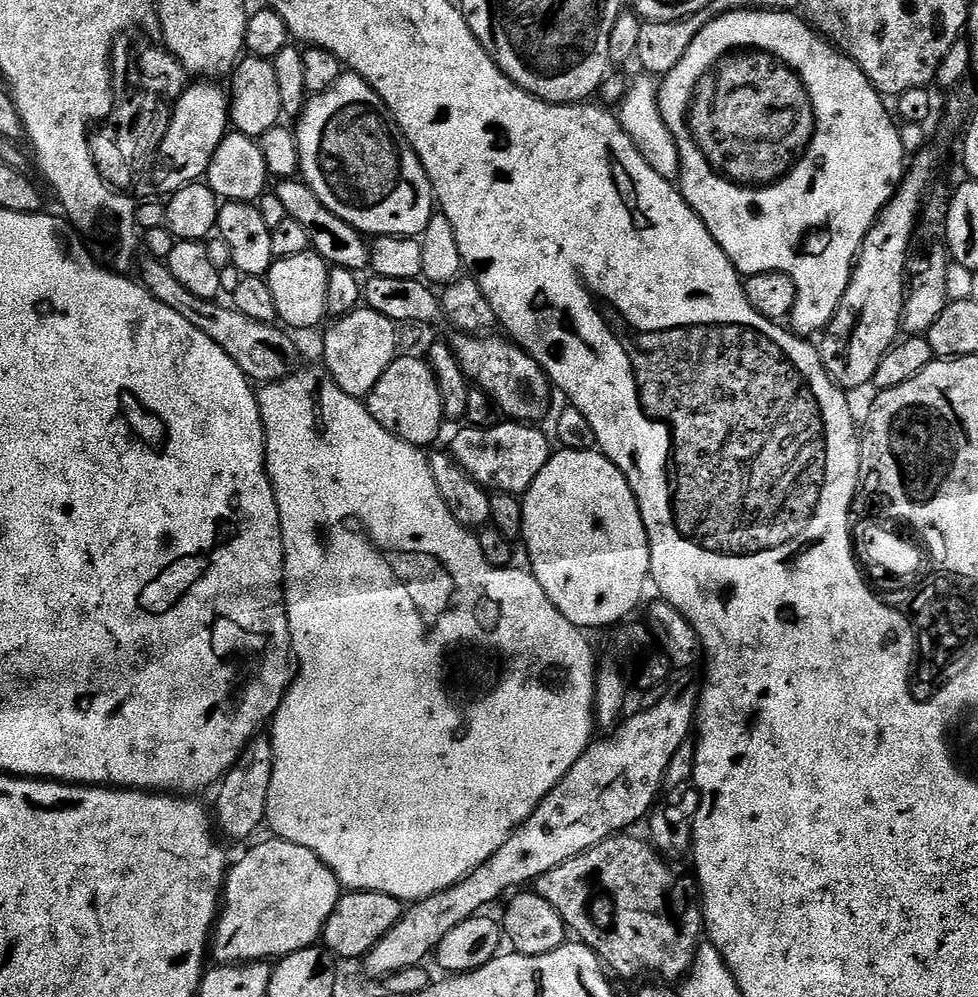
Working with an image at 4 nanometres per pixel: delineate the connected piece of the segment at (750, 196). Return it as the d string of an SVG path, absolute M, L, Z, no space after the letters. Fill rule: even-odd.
M745 10L742 12L728 12L724 16L714 18L704 27L702 34L698 34L698 38L694 38L694 42L690 42L690 50L686 50L686 54L682 54L678 66L674 66L674 70L670 70L668 75L659 81L658 99L662 118L666 122L670 134L674 134L674 142L678 146L678 154L680 155L680 178L678 187L684 194L685 202L698 214L698 218L702 218L706 230L710 230L714 242L718 242L718 246L722 246L722 250L730 258L730 262L735 266L737 272L741 274L751 274L753 272L785 272L796 284L796 310L794 313L794 321L796 320L797 326L795 325L795 327L797 329L805 328L808 332L820 334L823 333L824 329L828 327L828 324L834 318L834 314L842 302L842 294L846 294L846 286L852 277L852 266L856 263L856 256L860 253L860 247L866 238L866 234L870 231L872 225L875 224L877 216L880 215L880 211L892 201L892 197L896 194L896 189L899 188L901 180L904 179L906 156L904 160L904 140L900 137L899 130L896 129L897 121L894 119L889 105L887 108L887 106L883 104L885 101L882 99L881 93L877 92L876 87L868 81L863 70L861 70L849 56L845 56L839 48L825 40L811 24L805 22L801 17L800 21L798 17L799 15L790 12Z

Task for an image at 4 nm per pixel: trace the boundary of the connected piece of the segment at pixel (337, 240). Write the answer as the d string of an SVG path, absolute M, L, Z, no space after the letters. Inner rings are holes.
M281 179L276 185L278 185L276 200L284 207L283 215L294 218L294 222L302 222L302 226L306 226L306 234L312 243L311 251L318 253L326 263L334 268L345 268L360 274L363 273L363 268L369 267L369 241L357 228L350 226L350 222L342 222L342 218L338 218L338 214L326 210L326 206L322 206L318 194L314 194L314 190L310 190L310 186L304 183L303 179Z

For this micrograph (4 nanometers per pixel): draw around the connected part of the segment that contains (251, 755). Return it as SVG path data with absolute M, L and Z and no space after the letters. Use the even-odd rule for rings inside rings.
M267 735L255 736L238 758L235 766L228 771L218 785L220 797L214 807L214 824L221 833L225 832L232 840L251 841L260 824L265 823L270 798L270 778L274 778L274 750Z

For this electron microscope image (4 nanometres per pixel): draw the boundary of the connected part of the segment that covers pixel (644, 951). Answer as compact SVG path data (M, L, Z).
M632 835L612 836L598 846L554 866L554 870L536 879L534 891L536 895L546 898L554 910L558 910L567 931L571 935L573 932L579 943L593 948L613 973L616 971L618 975L632 980L643 972L653 972L656 976L679 981L692 971L696 951L705 935L704 910L693 889L691 892L687 882L680 880L679 874L672 869L675 867L647 839L639 840Z

